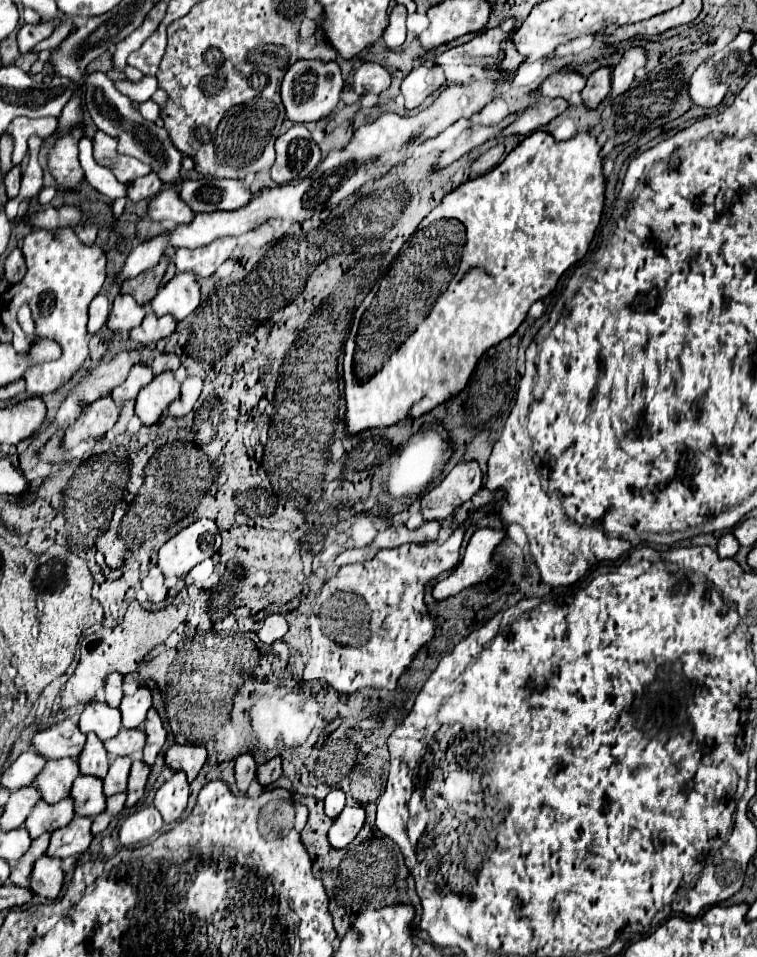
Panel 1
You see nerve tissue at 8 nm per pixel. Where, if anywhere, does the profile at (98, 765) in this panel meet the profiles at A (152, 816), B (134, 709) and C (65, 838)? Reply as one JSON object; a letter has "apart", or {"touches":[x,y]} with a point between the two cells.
{"A":"apart","B":"apart","C":"apart"}

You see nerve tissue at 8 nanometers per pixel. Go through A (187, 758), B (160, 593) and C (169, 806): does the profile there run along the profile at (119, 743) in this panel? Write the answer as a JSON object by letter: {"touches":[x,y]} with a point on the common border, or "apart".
{"A":"apart","B":"apart","C":"apart"}

